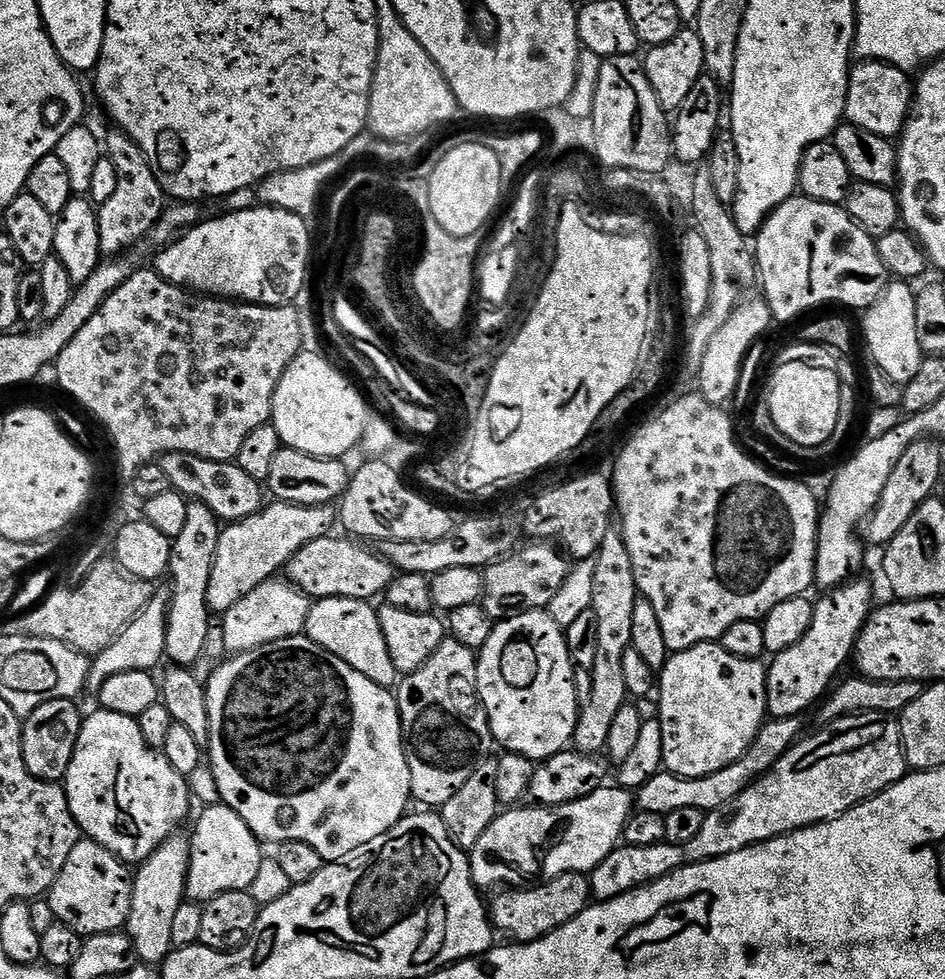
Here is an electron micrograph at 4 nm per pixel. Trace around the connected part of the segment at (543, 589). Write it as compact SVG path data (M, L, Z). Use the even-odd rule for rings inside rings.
M528 542L528 545L526 544L513 552L511 556L495 560L483 569L482 603L486 614L490 614L493 621L507 620L508 617L515 616L517 612L547 609L554 594L558 594L558 590L562 588L562 582L566 582L570 571L570 560L563 551L557 550L548 542Z

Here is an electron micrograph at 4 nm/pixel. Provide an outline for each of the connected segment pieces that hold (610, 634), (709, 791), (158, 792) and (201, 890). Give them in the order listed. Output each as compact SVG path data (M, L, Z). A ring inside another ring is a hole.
M613 526L608 529L594 559L594 594L590 611L598 622L598 640L594 650L594 664L590 669L590 702L582 705L576 717L574 748L577 752L600 754L607 749L610 725L618 715L618 710L622 710L628 696L626 682L622 679L622 654L626 654L626 650L632 647L634 606L638 593L630 566L630 554L626 551L626 542L619 527Z
M800 716L769 719L746 750L746 754L742 754L742 758L730 762L730 766L726 766L714 774L706 774L702 778L686 778L662 770L657 776L650 778L650 782L646 782L646 786L635 789L635 807L641 812L664 816L670 810L682 810L685 806L694 806L694 810L702 810L705 814L718 810L718 806L726 806L726 802L738 798L738 794L742 794L742 790L757 783L761 776L766 775L797 744L802 736L800 722L802 722Z
M97 710L93 716L84 716L84 725L80 727L74 758L68 767L68 773L62 781L64 793L70 802L70 810L78 822L81 833L87 839L98 842L110 854L114 854L122 863L139 866L177 833L180 823L188 816L188 807L194 804L189 792L188 781L164 757L163 751L146 746L142 730L135 716Z
M221 802L205 807L202 812L196 820L196 833L190 836L188 877L184 880L185 897L201 906L218 898L218 894L249 891L258 866L266 859L265 853L260 853L262 841L234 810Z

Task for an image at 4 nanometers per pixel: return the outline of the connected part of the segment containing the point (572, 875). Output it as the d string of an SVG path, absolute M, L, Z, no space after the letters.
M567 872L553 880L543 881L535 886L500 890L487 905L492 927L497 933L505 932L513 941L529 944L531 940L542 938L578 918L587 910L593 899L591 879L583 872Z

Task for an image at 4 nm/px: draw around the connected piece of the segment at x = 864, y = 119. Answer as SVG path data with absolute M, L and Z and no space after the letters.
M865 60L848 73L844 120L862 130L870 130L870 134L892 140L904 130L908 114L912 111L913 95L914 80L909 73L892 64L883 64L881 60Z

